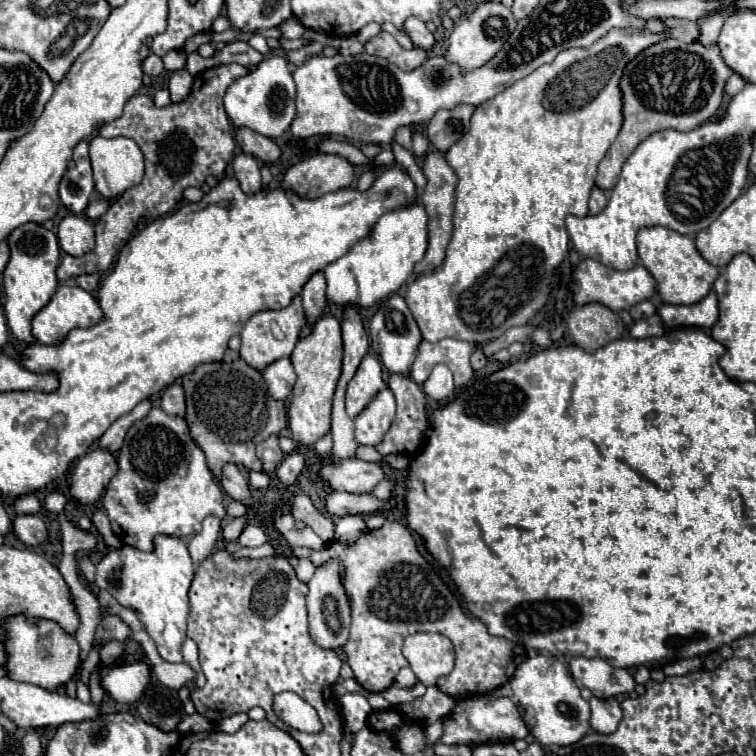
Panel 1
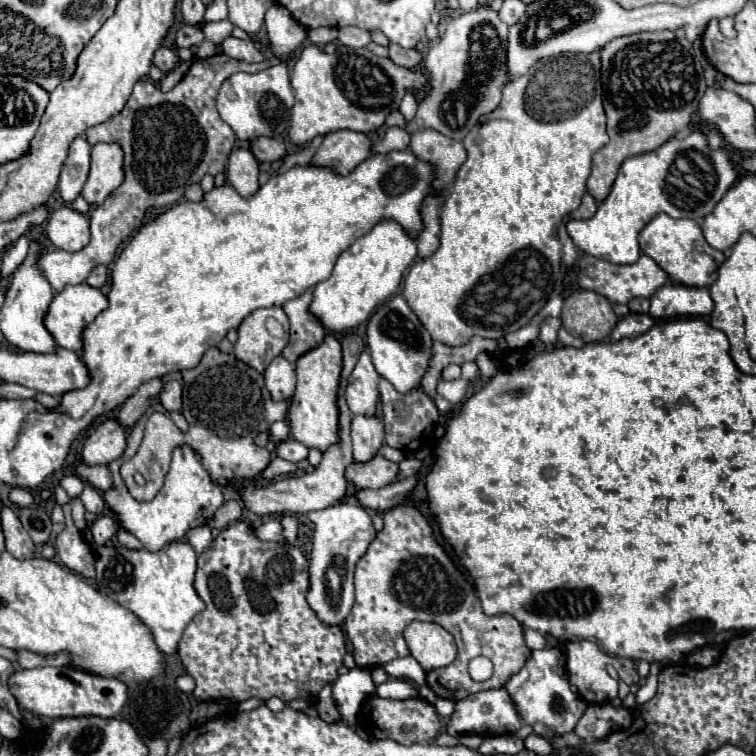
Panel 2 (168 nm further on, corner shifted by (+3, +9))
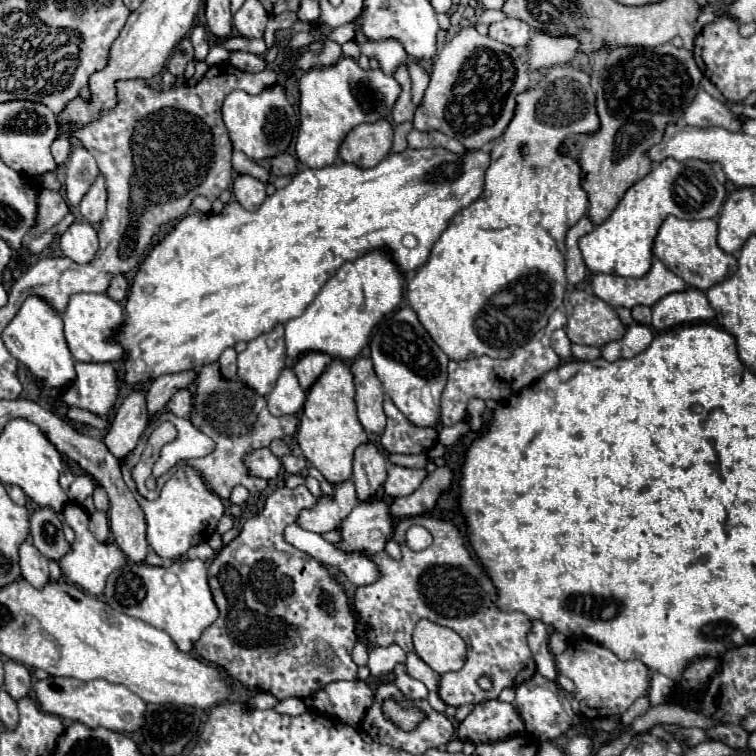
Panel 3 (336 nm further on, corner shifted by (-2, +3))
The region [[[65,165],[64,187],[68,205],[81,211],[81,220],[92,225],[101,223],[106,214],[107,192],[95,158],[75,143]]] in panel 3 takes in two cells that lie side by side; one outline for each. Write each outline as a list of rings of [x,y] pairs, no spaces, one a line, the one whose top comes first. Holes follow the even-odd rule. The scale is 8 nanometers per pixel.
[[[77,143],[73,144],[65,165],[65,199],[71,209],[77,209],[100,173],[95,158]]]
[[[97,176],[95,182],[89,188],[87,194],[83,196],[78,212],[81,211],[81,220],[87,221],[89,224],[101,223],[102,218],[106,214],[107,192],[105,179]]]

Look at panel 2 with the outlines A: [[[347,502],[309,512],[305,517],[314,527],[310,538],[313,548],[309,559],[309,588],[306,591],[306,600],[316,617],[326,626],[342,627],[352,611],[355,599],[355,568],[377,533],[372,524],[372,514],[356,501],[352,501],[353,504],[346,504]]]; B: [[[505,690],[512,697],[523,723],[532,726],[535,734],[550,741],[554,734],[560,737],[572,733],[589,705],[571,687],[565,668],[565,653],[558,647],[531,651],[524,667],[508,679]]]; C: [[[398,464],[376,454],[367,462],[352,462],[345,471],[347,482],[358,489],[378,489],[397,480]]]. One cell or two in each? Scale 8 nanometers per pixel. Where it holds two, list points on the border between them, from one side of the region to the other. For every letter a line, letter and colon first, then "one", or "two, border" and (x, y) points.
A: one
B: one
C: one

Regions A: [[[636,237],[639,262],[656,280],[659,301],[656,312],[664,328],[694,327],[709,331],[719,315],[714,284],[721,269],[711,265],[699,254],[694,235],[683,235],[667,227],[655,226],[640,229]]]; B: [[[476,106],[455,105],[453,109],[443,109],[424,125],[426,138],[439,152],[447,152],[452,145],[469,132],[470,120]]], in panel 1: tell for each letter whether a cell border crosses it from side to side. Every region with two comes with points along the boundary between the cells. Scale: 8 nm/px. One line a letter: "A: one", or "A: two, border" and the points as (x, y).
A: two, border (713, 290), (690, 304), (659, 303)
B: one

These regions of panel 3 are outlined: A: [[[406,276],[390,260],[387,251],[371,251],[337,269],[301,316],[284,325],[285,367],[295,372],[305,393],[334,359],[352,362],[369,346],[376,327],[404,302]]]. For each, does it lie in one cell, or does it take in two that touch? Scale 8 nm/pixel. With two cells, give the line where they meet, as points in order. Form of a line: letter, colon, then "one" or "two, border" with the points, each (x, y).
A: two, border (334, 358), (319, 351), (313, 351), (303, 355), (292, 366), (292, 369)

